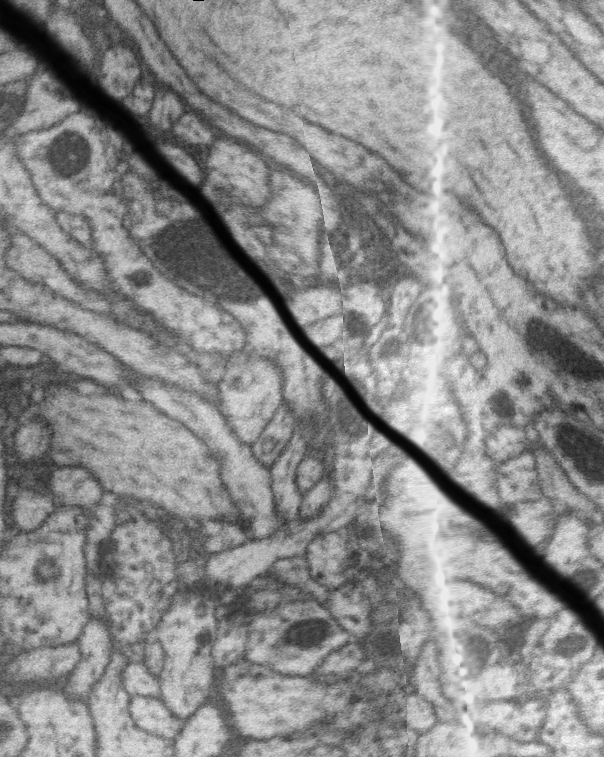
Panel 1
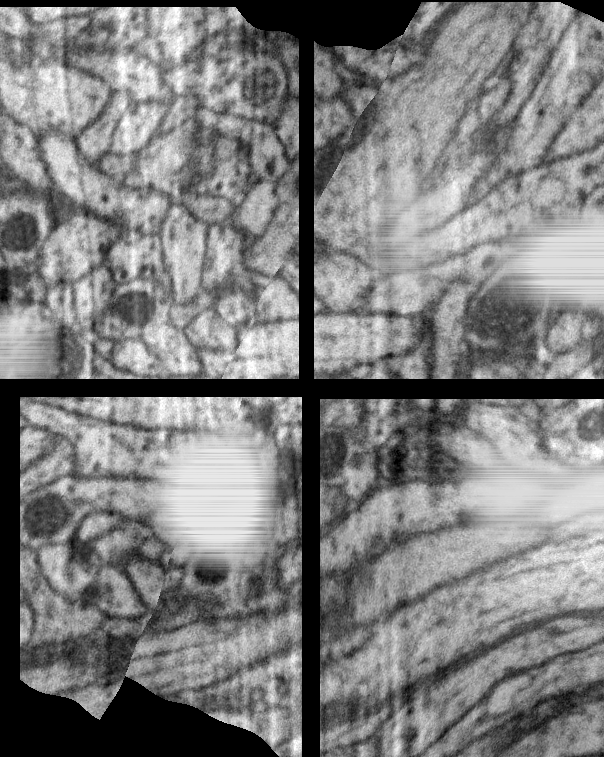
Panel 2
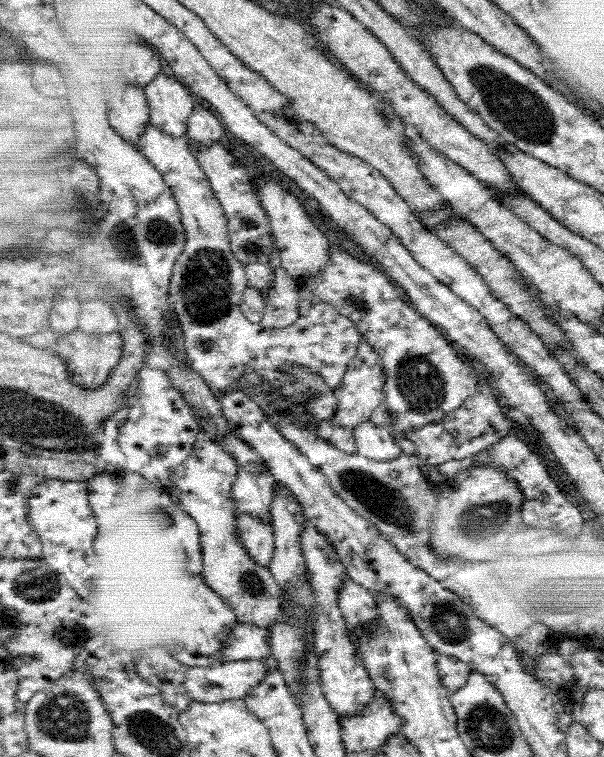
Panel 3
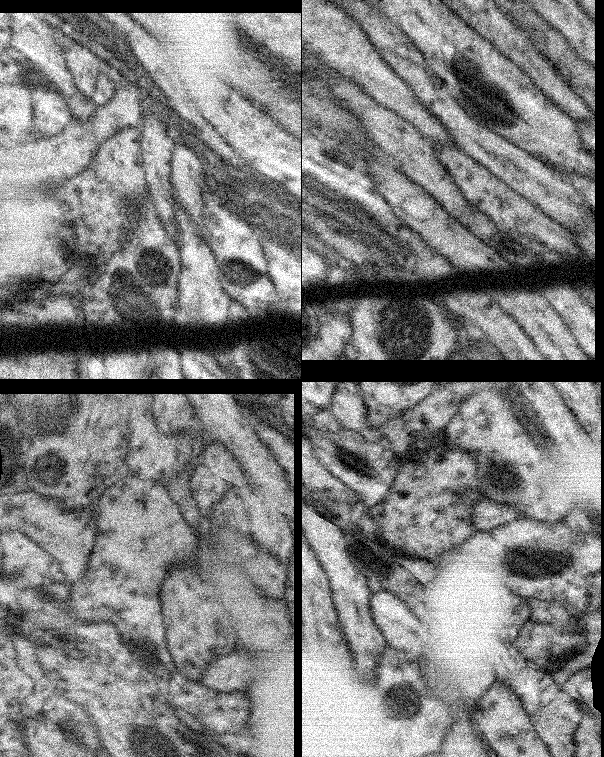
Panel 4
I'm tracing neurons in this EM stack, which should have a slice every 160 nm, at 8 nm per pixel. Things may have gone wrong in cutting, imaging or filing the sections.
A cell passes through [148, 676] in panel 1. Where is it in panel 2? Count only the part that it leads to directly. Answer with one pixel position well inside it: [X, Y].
[135, 127]

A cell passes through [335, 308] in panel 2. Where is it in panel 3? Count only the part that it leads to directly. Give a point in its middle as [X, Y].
[204, 483]

